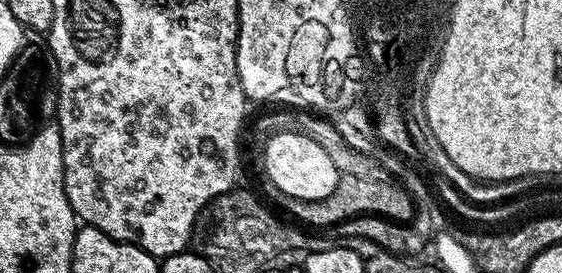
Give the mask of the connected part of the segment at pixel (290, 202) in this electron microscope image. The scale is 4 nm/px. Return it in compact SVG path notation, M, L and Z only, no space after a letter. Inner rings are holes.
M340 175L337 187L327 197L320 200L299 200L289 193L279 195L279 202L275 206L280 212L288 211L292 220L306 225L311 229L330 229L361 215L374 215L392 223L410 224L415 218L415 202L410 192L395 181L369 181L362 177ZM303 222L303 223L302 223ZM311 226L311 227L310 227ZM324 227L324 228L323 228Z

